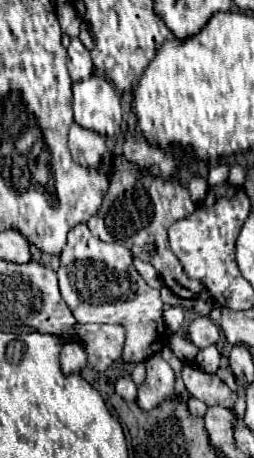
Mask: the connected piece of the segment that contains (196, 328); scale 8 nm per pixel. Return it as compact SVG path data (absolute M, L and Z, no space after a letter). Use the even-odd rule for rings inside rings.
M196 317L188 325L188 339L198 349L208 347L208 345L214 345L220 339L220 327L216 327L210 317Z

